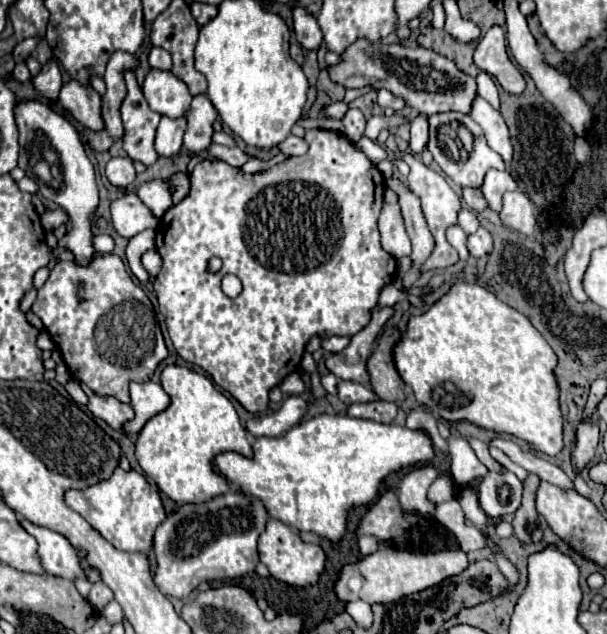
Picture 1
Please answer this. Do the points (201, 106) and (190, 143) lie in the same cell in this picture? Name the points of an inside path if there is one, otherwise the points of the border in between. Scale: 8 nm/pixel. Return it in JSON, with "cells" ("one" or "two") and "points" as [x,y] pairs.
{"cells":"one","points":[[190,140]]}

